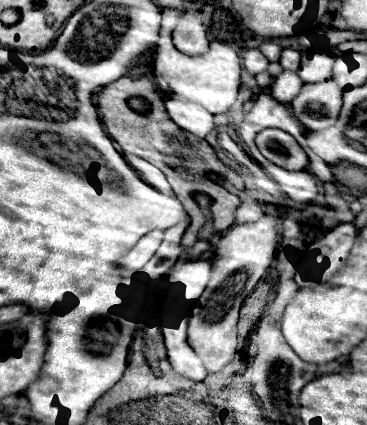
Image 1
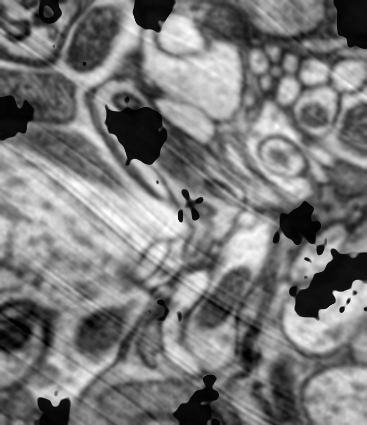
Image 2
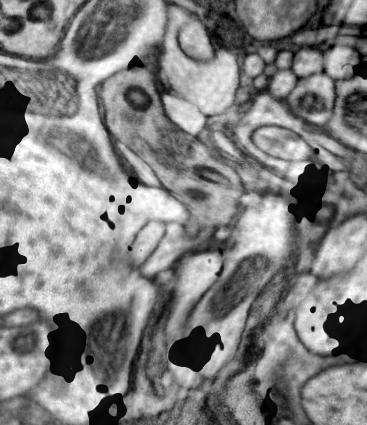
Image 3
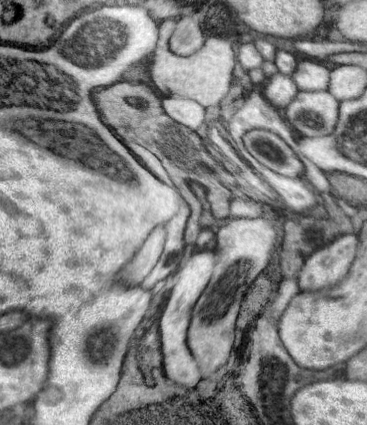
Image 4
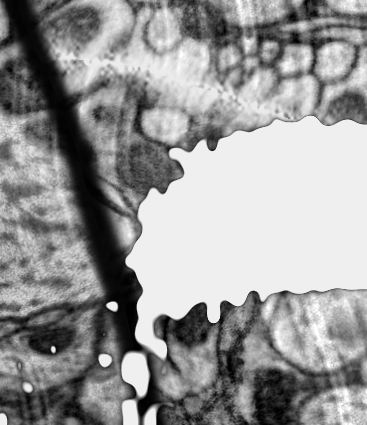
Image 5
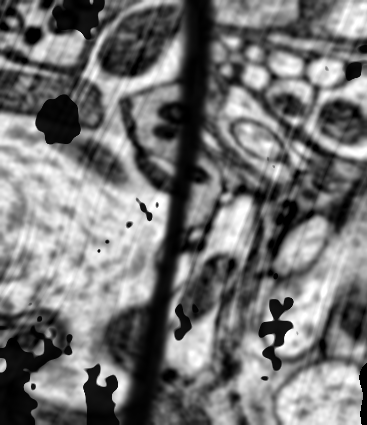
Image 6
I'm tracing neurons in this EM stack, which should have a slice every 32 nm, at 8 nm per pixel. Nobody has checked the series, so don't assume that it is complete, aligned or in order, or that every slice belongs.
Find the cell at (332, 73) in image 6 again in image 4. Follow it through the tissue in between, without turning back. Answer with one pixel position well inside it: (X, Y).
(348, 82)

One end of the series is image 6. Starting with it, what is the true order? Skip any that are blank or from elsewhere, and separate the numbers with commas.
6, 3, 2, 1, 4, 5

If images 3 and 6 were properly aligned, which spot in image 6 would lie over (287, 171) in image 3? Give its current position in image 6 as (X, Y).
(261, 170)

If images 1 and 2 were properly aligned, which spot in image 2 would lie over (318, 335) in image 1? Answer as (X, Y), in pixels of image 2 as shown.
(317, 328)

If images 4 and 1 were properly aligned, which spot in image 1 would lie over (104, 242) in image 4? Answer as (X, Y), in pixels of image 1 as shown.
(98, 241)

